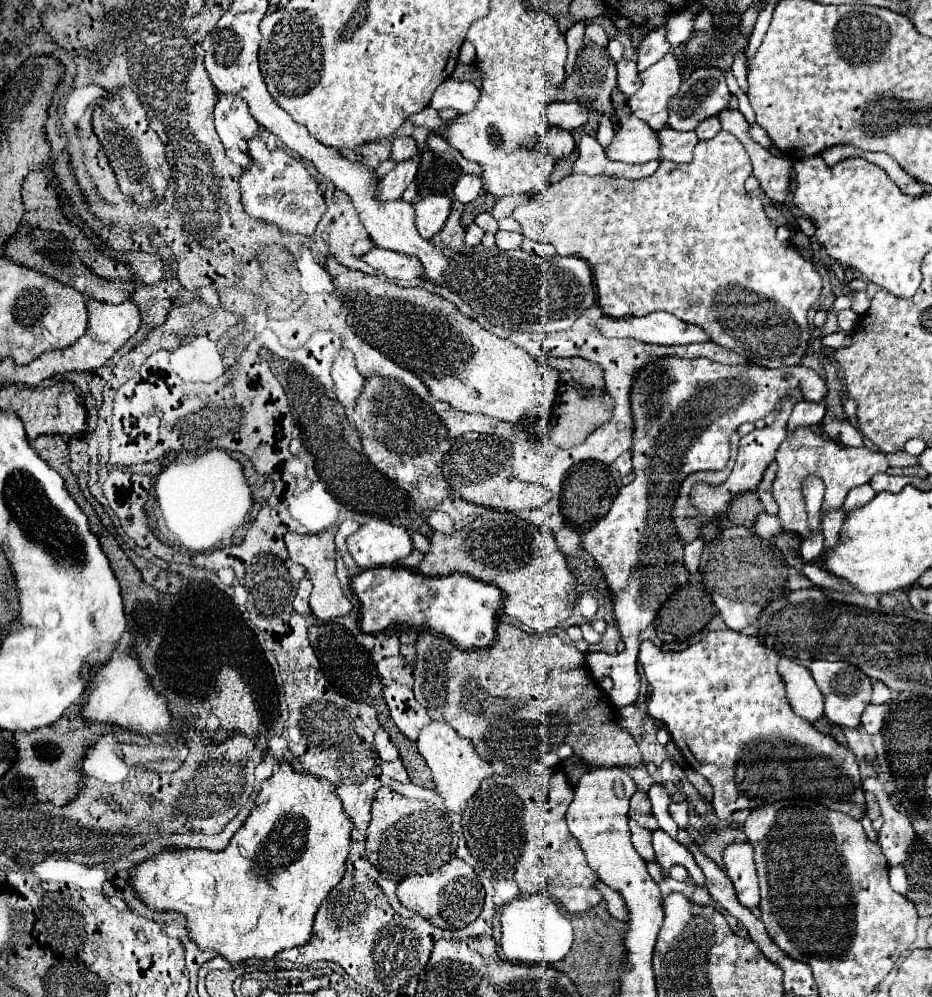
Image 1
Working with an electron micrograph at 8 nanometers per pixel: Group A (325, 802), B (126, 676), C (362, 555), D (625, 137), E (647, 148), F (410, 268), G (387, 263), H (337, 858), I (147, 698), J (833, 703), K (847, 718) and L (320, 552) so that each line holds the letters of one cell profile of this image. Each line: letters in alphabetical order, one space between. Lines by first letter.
A H
B I
C
D E
F G
J K
L

